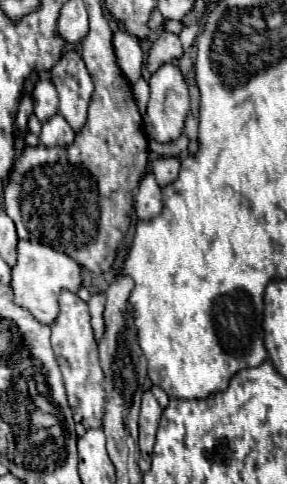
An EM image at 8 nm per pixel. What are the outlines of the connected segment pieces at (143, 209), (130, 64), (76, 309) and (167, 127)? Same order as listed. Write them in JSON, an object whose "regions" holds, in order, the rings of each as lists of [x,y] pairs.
{"regions":[[[[146,174],[136,194],[136,214],[140,220],[148,220],[158,216],[158,212],[162,212],[162,190],[156,184],[156,178]]],[[[118,30],[114,34],[114,52],[116,52],[116,60],[124,76],[134,84],[140,78],[140,68],[144,64],[138,38],[124,30]]],[[[72,292],[60,294],[60,314],[52,322],[52,348],[60,370],[64,374],[64,386],[68,394],[68,404],[74,412],[74,420],[82,422],[86,428],[102,426],[102,408],[104,408],[104,388],[102,388],[102,368],[98,360],[98,346],[94,342],[94,332],[90,326],[88,304],[82,302]]],[[[164,64],[158,72],[152,74],[150,78],[150,100],[144,116],[144,130],[150,140],[156,140],[160,144],[168,144],[176,140],[182,134],[184,128],[184,118],[186,112],[190,110],[190,100],[188,100],[188,88],[186,82],[174,64]]]]}

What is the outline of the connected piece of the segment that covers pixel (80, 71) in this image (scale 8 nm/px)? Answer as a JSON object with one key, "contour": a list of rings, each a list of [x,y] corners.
{"contour":[[[70,50],[64,52],[64,56],[50,72],[52,72],[52,82],[60,96],[58,112],[78,132],[86,122],[86,110],[94,90],[88,70],[82,58],[74,50]]]}

